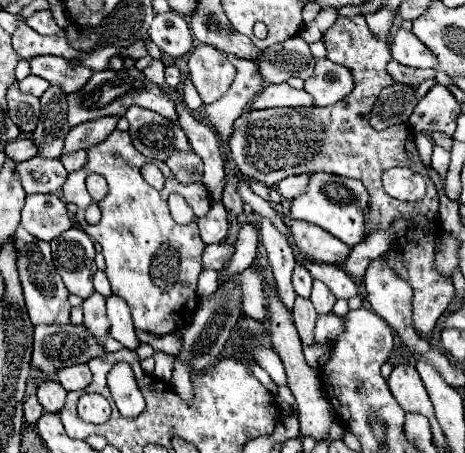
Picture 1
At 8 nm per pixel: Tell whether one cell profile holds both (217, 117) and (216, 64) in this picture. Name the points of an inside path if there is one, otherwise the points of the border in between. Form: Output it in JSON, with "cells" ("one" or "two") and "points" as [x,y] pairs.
{"cells":"two","points":[[206,104],[214,103],[214,101],[223,97],[234,82],[236,68],[228,61],[227,57],[224,57],[223,53]]}

